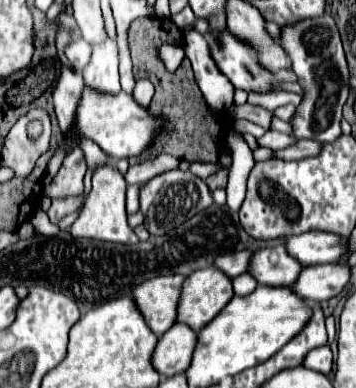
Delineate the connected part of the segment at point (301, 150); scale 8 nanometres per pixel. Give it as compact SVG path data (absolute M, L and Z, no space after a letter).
M302 139L298 145L288 147L288 149L284 149L284 151L278 151L276 157L280 157L280 159L302 159L302 157L308 157L308 155L318 155L320 151L322 151L320 141Z

